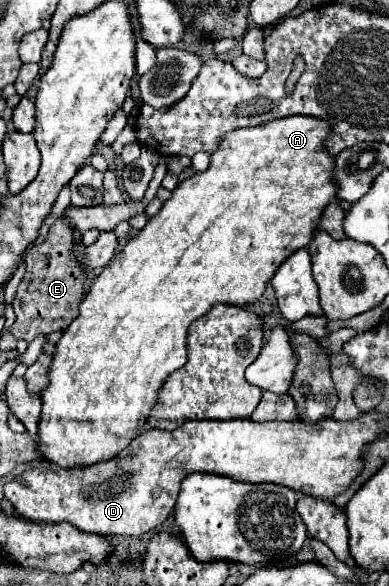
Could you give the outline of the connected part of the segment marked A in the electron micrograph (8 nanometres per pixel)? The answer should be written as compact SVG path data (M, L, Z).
M293 115L293 117L281 117L265 125L257 127L247 127L247 129L237 129L227 133L221 141L219 147L211 153L211 165L207 171L195 173L193 177L185 179L183 183L177 185L177 189L171 193L171 199L163 203L159 213L149 219L149 223L135 235L133 239L127 241L121 253L117 253L111 263L93 279L85 299L81 301L79 307L79 317L65 329L63 337L57 343L57 349L53 353L53 363L51 363L51 377L49 377L49 387L45 393L41 393L43 401L43 415L39 421L39 441L37 447L41 455L47 461L55 461L59 467L75 467L75 465L89 465L97 461L105 461L117 451L125 447L125 443L133 441L137 435L145 431L145 423L149 417L151 407L155 405L157 399L157 389L165 381L165 375L171 375L173 371L181 369L181 365L187 363L187 329L193 321L203 317L215 303L229 303L229 305L247 305L257 301L281 261L285 261L291 253L295 253L301 247L307 247L313 239L315 227L319 217L323 215L325 207L337 197L339 183L335 181L335 155L331 155L325 149L327 135L333 133L333 127L325 123L323 119L315 119L309 115Z

